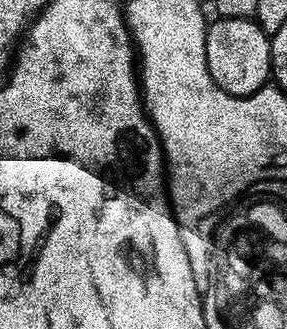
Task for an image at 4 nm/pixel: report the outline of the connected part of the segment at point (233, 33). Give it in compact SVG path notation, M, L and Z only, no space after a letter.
M214 18L205 28L207 69L219 85L232 95L250 95L271 79L271 39L253 19Z

